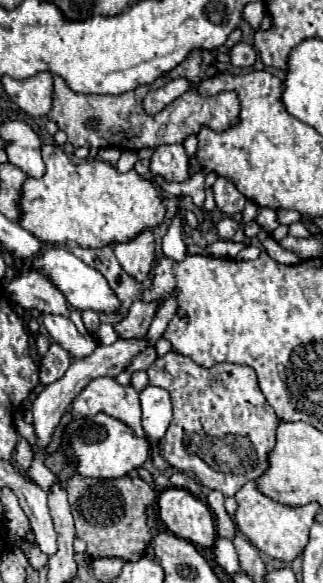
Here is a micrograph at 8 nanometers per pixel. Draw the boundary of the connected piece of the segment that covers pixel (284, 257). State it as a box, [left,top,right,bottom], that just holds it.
[264,238,300,266]

